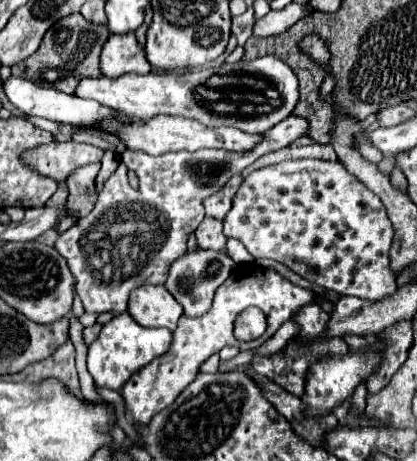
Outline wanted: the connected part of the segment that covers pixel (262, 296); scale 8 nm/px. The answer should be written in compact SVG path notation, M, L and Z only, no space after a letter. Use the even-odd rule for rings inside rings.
M252 263L236 265L234 271L230 273L228 281L224 281L224 285L220 285L220 289L216 289L216 295L214 295L214 301L212 301L212 307L208 309L208 313L204 313L202 317L182 315L178 321L178 327L174 331L174 339L172 339L168 353L156 357L156 361L150 361L148 365L144 365L140 371L136 371L128 379L128 383L122 387L126 411L134 415L136 423L146 425L152 419L152 415L156 415L160 409L172 405L172 401L178 397L178 393L184 391L186 385L190 385L196 379L200 365L210 355L218 353L226 345L232 345L238 349L260 347L268 337L272 337L278 331L278 327L284 321L292 319L302 307L310 305L314 301L314 297L316 297L316 293L312 289L294 285L292 281L282 277L276 269L260 267L260 265L252 265ZM246 307L258 307L266 315L266 321L268 321L266 333L250 343L236 341L232 335L234 319Z

